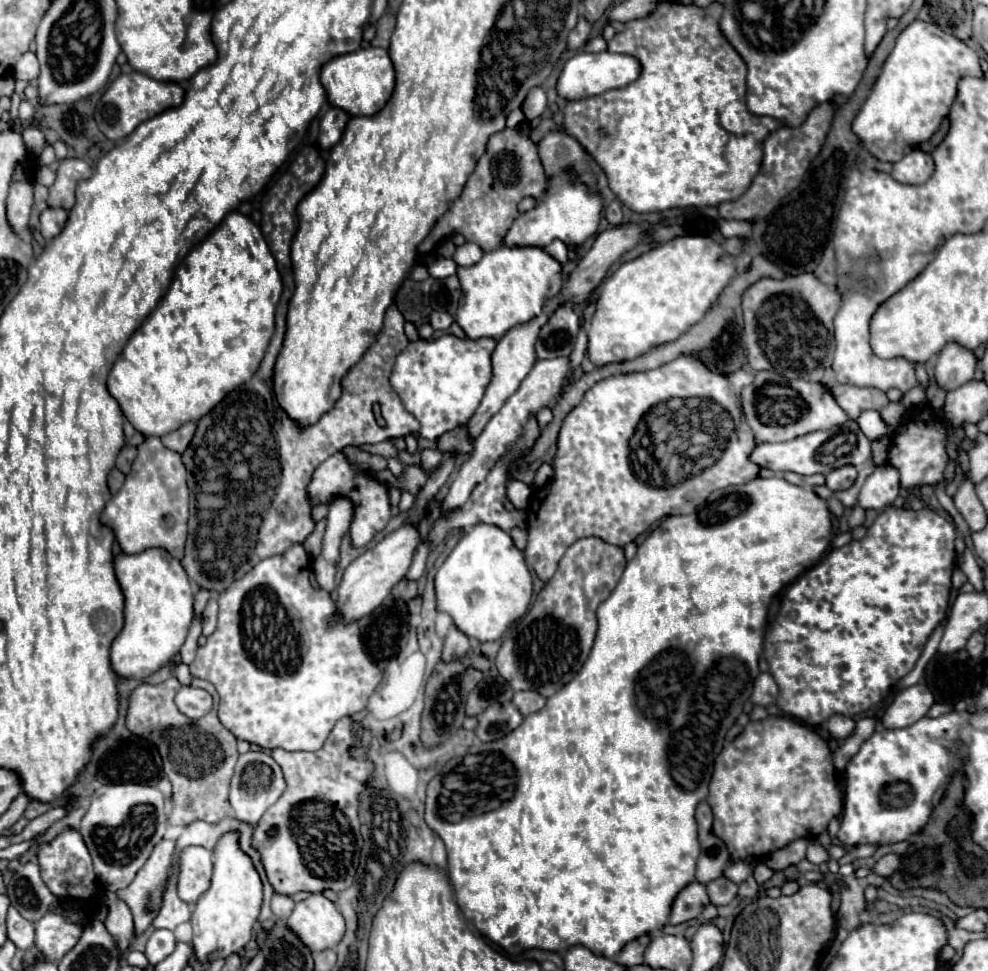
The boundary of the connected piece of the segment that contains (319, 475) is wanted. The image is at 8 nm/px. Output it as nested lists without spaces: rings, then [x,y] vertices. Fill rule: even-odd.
[[[335,452],[335,456],[329,456],[323,464],[319,464],[319,468],[315,468],[311,476],[311,484],[307,484],[307,500],[311,500],[311,506],[329,504],[333,498],[347,498],[353,504],[353,520],[349,526],[349,538],[353,548],[369,544],[375,534],[379,534],[391,520],[387,484],[379,484],[379,480],[375,480],[369,472],[359,470],[343,452]]]

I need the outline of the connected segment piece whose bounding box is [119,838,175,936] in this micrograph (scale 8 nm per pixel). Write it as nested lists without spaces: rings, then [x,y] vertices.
[[[163,838],[151,852],[145,866],[137,872],[135,880],[119,892],[133,914],[135,936],[141,936],[159,914],[159,904],[171,876],[171,862],[175,856],[175,840]]]

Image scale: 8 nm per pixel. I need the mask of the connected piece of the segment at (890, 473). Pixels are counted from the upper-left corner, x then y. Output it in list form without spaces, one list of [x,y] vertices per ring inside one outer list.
[[[891,464],[877,466],[861,488],[859,506],[865,510],[883,510],[897,496],[899,496],[899,472]]]

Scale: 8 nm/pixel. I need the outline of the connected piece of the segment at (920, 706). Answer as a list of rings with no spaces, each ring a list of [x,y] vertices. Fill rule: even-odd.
[[[919,682],[915,686],[909,686],[905,690],[901,690],[893,702],[887,706],[881,724],[887,730],[893,728],[907,728],[911,724],[915,724],[917,720],[921,720],[927,710],[933,706],[933,694],[927,688],[925,682]]]

